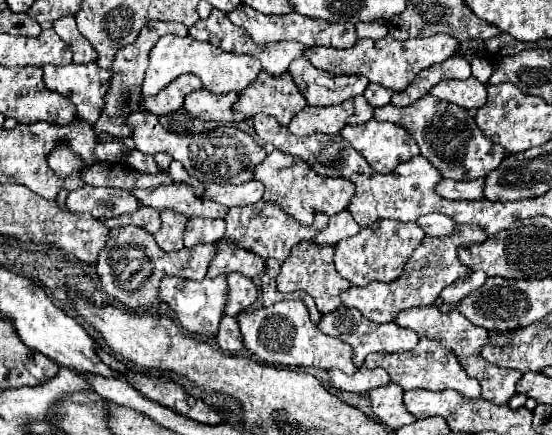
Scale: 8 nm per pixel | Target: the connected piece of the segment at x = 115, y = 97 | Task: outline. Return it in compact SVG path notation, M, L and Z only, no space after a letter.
M150 21L142 33L138 35L138 39L132 43L132 45L126 45L122 47L116 57L114 57L114 65L112 65L112 79L110 79L110 89L106 91L106 97L104 97L104 109L102 109L102 115L100 115L100 121L96 121L92 125L94 133L100 135L100 133L108 133L112 137L120 137L120 139L126 139L130 137L130 127L126 125L126 115L134 113L140 109L140 91L142 91L142 81L144 81L144 71L148 67L146 59L148 59L148 53L152 49L152 45L166 33L174 33L178 37L186 37L188 35L188 29L186 25L182 23L164 23L164 21Z

